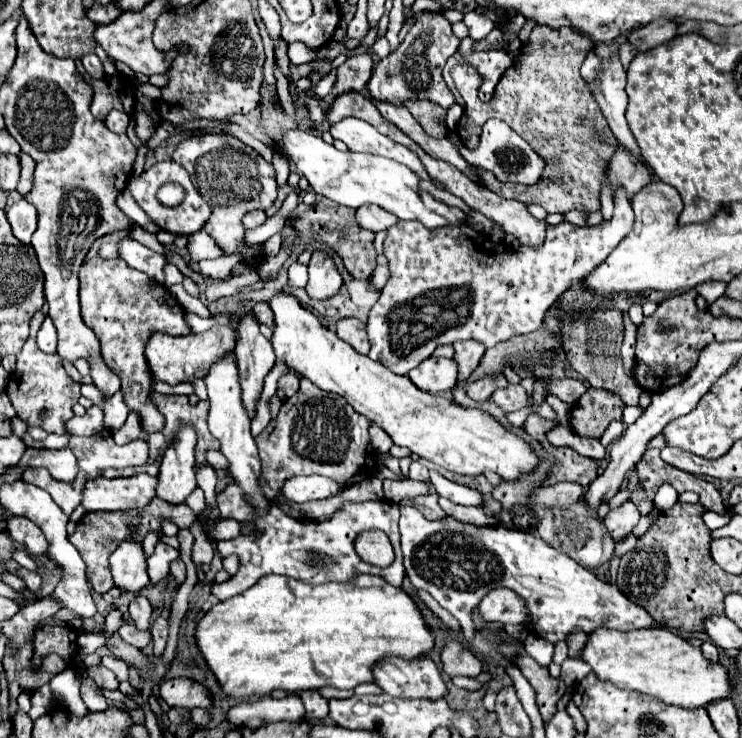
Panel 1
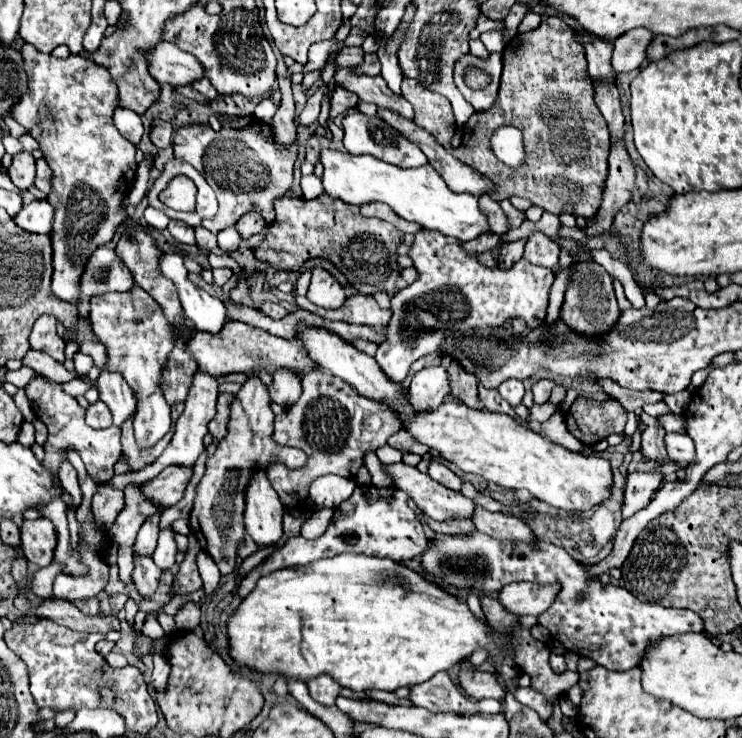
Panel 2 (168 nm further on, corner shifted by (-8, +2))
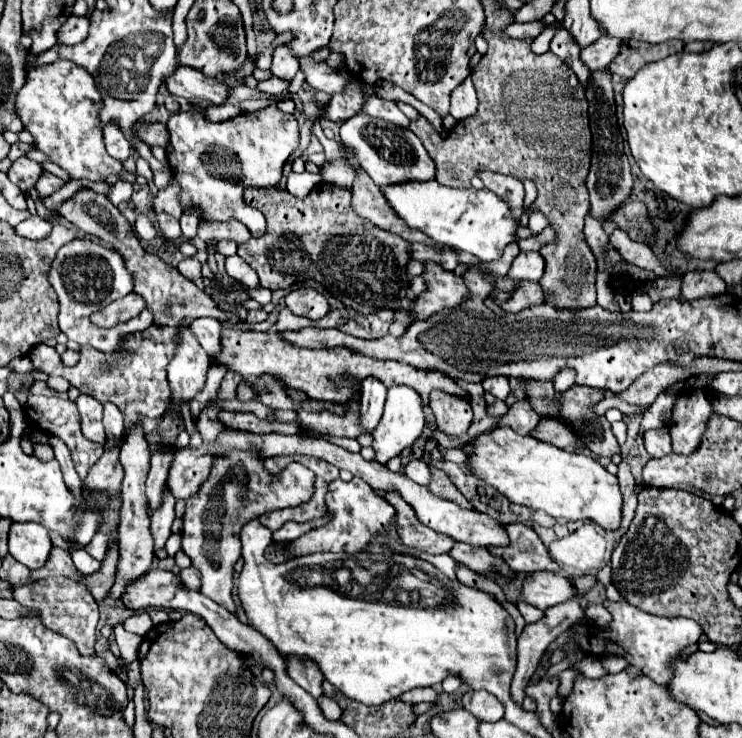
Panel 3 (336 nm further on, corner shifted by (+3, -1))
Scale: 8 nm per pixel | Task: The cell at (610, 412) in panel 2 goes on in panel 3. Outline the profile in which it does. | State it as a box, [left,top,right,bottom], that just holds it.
[530,417,578,451]

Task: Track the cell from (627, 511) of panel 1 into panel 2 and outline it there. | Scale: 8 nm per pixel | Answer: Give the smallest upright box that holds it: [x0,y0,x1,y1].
[621,470,663,518]

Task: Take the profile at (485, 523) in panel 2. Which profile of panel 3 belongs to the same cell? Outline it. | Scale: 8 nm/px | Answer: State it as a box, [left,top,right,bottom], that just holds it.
[490,523,560,573]

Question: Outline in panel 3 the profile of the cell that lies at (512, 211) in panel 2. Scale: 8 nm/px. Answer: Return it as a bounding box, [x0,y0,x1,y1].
[476,171,524,217]

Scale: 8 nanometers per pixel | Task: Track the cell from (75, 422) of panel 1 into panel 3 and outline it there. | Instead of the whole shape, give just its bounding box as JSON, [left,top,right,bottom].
[76,395,106,445]

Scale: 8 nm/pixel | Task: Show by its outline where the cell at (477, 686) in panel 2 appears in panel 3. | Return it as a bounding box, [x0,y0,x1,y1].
[464,691,504,721]

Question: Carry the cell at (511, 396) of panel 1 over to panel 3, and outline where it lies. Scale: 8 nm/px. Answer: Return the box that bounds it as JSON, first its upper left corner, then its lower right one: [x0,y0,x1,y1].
[482,377,510,399]

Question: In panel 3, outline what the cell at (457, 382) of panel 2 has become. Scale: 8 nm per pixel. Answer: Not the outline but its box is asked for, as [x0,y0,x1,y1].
[430,391,472,437]

